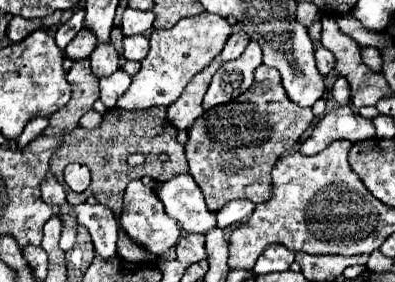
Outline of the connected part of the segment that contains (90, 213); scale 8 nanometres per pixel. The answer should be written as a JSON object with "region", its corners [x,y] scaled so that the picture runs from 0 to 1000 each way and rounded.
{"region":[[[205,720],[205,727],[185,727],[180,734],[190,748],[195,791],[215,798],[230,826],[235,869],[241,869],[241,897],[261,918],[286,918],[296,904],[296,770],[286,762],[286,748],[256,720],[246,727],[225,727],[225,720]]]}

